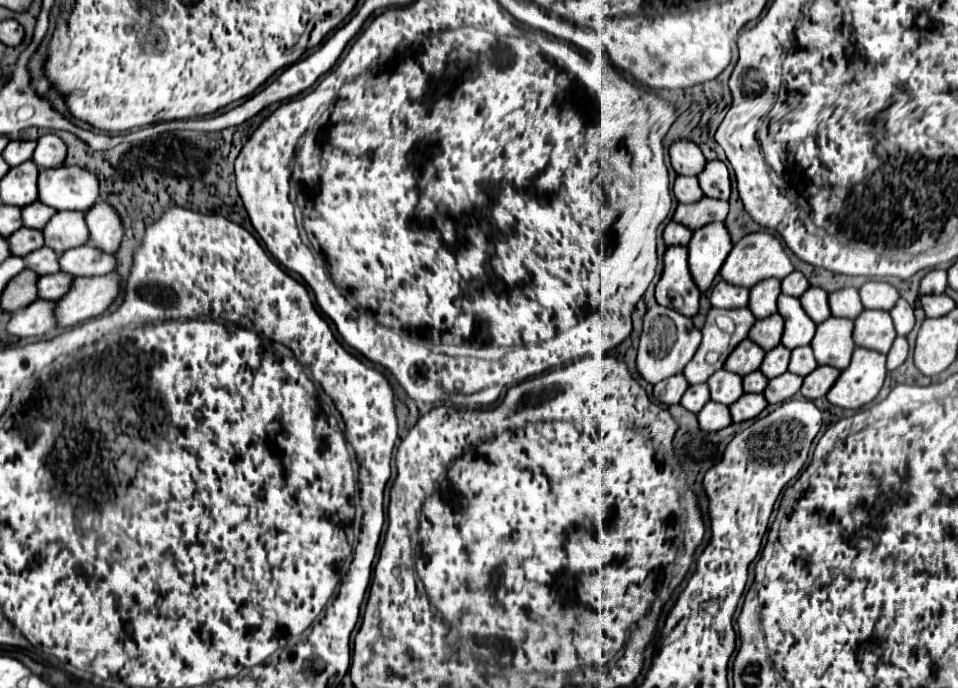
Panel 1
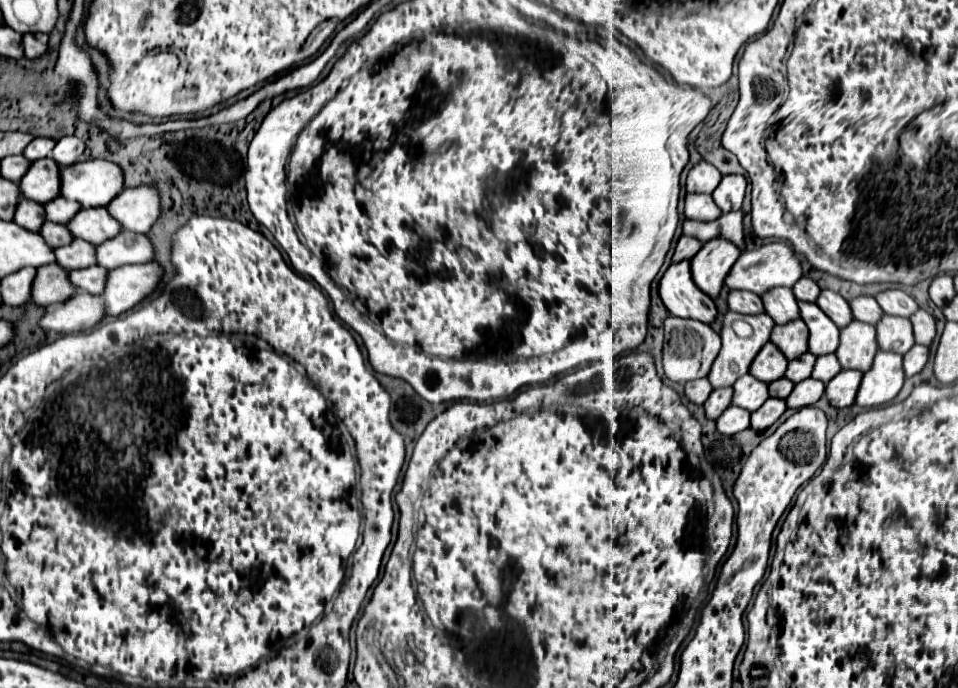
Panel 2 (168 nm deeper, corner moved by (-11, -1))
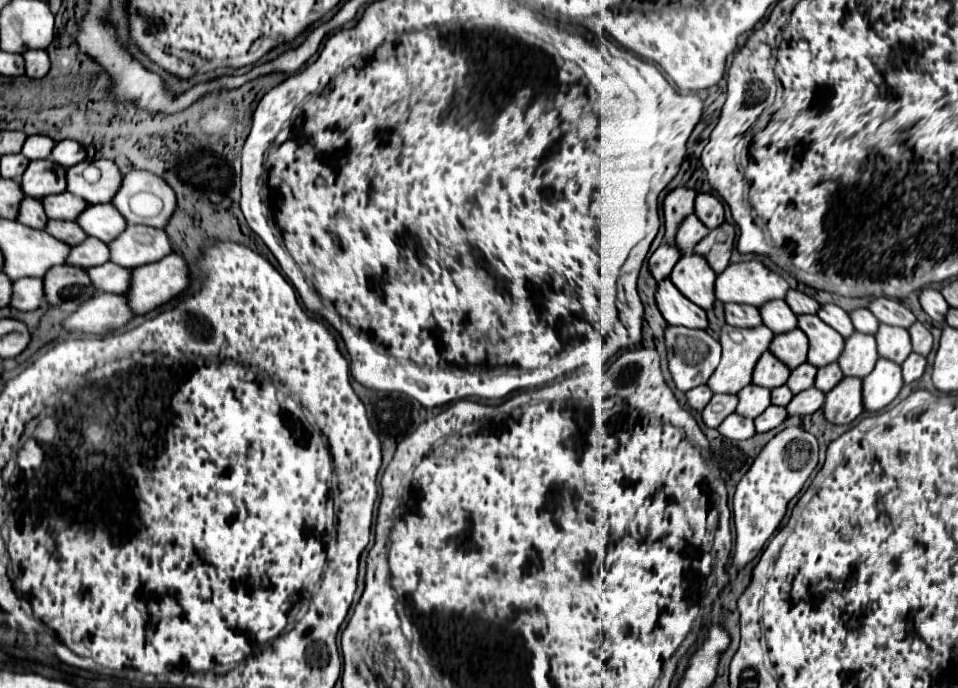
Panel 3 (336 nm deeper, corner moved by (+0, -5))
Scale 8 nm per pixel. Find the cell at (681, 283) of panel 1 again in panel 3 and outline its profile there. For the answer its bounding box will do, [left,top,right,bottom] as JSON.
[657,279,707,329]

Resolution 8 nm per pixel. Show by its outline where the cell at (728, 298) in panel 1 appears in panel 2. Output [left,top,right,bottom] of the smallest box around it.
[728,291,764,315]

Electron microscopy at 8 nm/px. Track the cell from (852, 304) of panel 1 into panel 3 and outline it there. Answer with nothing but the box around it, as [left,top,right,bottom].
[851,309,879,335]

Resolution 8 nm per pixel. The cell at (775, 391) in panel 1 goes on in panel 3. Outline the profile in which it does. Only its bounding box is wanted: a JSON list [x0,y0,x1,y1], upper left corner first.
[787,387,825,415]

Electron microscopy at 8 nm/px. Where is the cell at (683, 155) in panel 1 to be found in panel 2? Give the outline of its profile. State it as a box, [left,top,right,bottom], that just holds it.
[686,161,722,193]

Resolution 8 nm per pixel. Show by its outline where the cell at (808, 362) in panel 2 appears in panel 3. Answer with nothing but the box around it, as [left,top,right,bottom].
[787,363,817,393]

